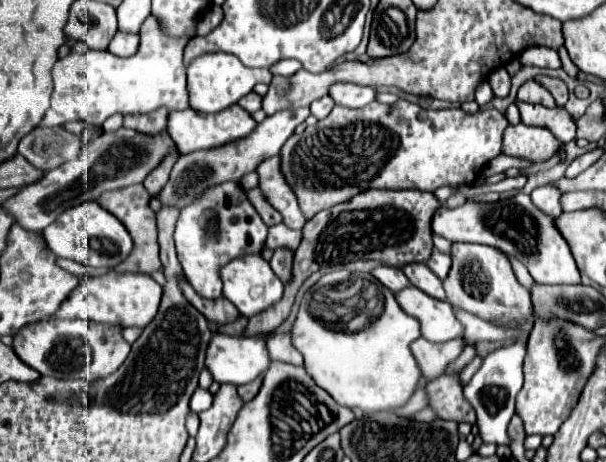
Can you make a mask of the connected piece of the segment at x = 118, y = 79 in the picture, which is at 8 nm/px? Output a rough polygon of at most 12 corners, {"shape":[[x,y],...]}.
{"shape":[[156,16],[138,52],[80,42],[42,126],[188,108],[184,46]]}

